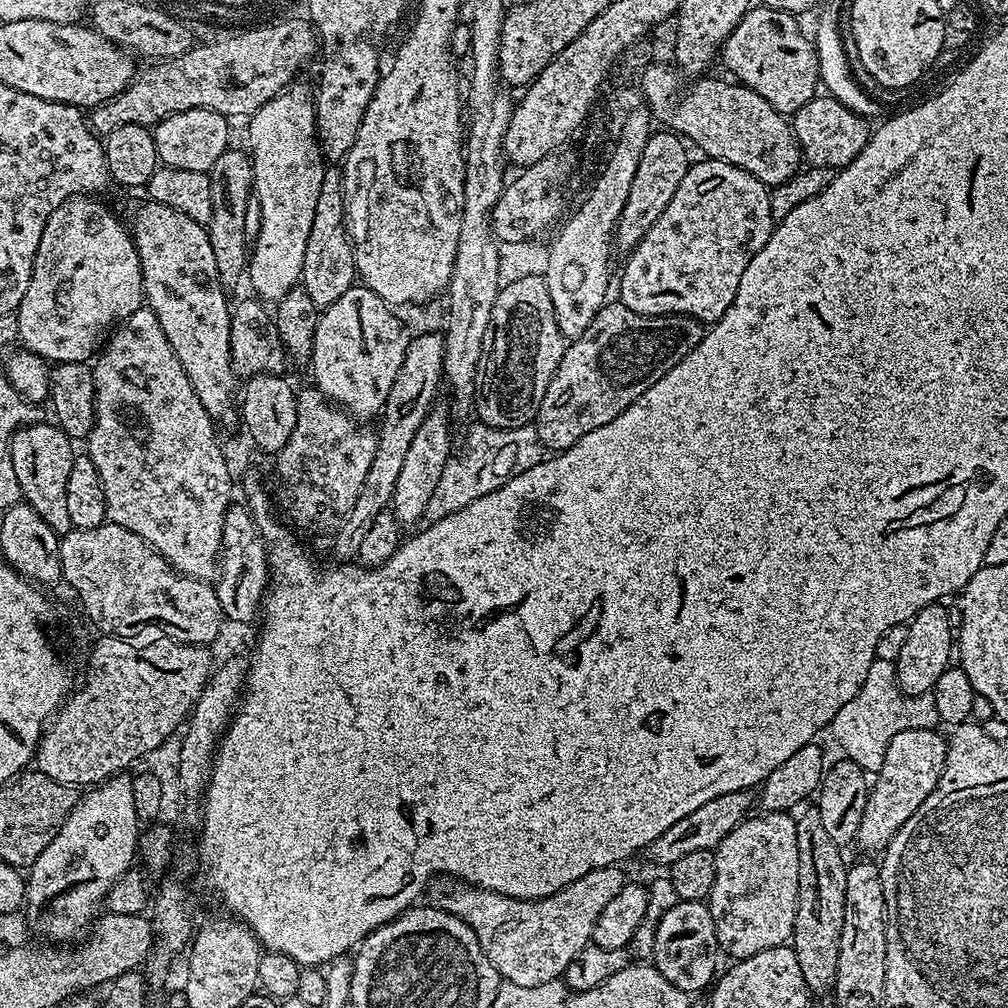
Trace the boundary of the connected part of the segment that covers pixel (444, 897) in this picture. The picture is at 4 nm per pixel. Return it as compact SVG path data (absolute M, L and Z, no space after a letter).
M613 866L590 870L590 874L582 874L578 882L570 882L562 890L541 900L510 898L506 894L475 888L455 878L433 879L426 896L432 899L429 901L435 907L462 918L462 922L474 930L486 958L490 958L501 981L538 987L544 982L561 979L566 966L570 966L582 949L592 943L598 914L602 914L603 908L626 883L622 869Z

